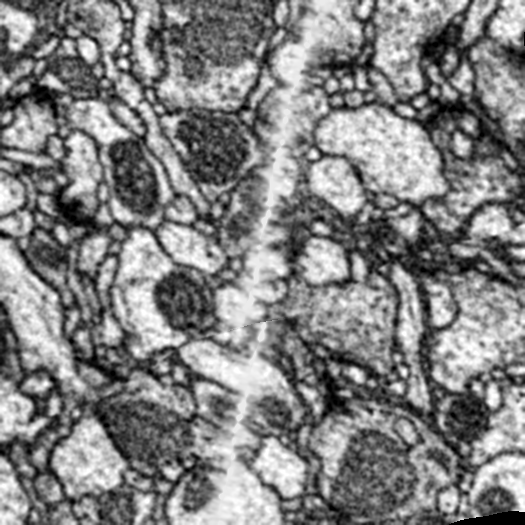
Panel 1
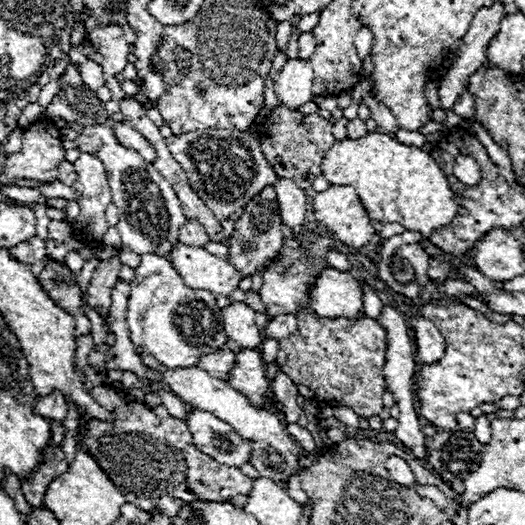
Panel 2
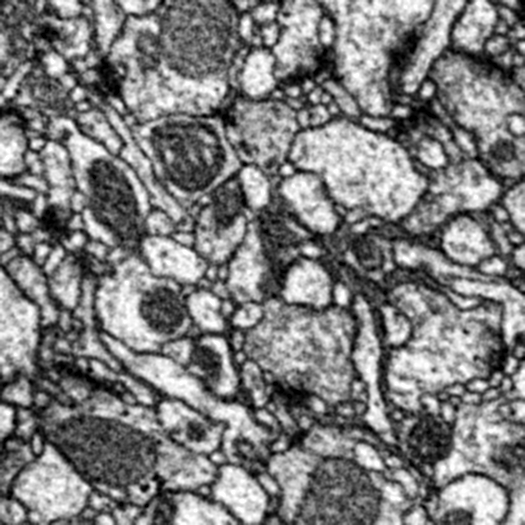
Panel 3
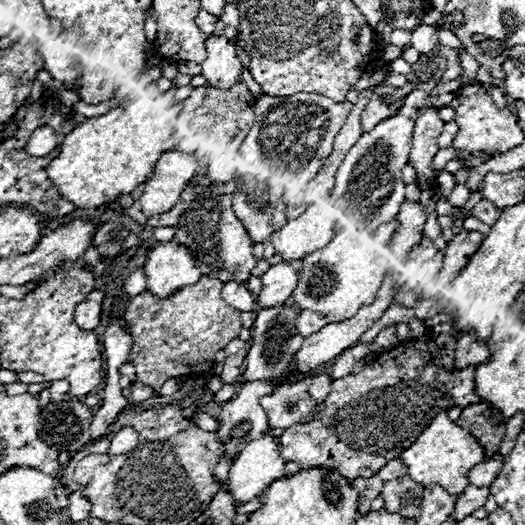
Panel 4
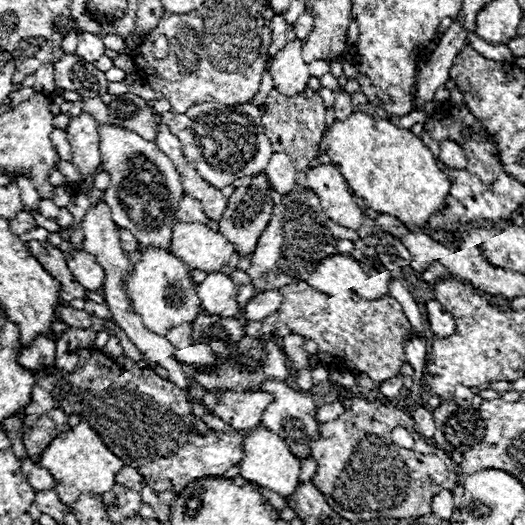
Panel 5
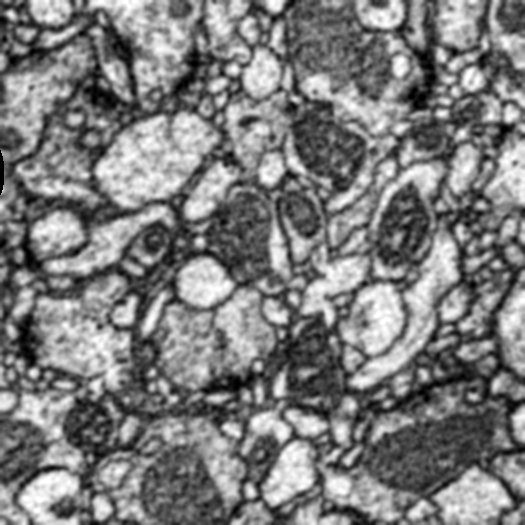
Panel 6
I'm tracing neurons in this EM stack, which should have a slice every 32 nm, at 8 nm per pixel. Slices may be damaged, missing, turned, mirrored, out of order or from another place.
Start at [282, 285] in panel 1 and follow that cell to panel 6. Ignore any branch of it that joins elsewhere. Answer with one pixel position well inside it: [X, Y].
[274, 311]

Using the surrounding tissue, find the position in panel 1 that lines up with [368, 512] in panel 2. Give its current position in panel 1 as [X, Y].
[373, 473]

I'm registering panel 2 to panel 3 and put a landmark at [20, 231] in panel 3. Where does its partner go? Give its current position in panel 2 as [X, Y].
[54, 242]

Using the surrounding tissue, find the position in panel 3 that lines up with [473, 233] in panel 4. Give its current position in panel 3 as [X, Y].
[15, 263]

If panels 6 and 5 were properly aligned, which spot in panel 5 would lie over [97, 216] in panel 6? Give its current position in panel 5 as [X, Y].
[444, 234]

